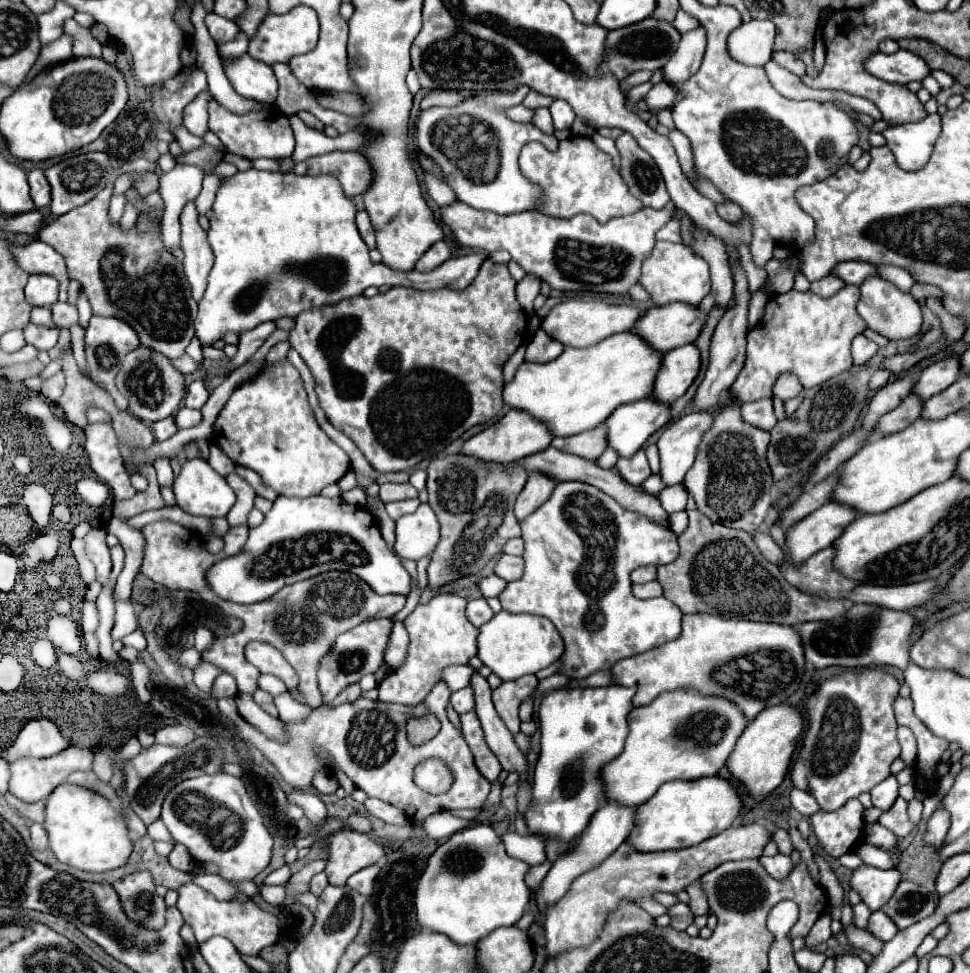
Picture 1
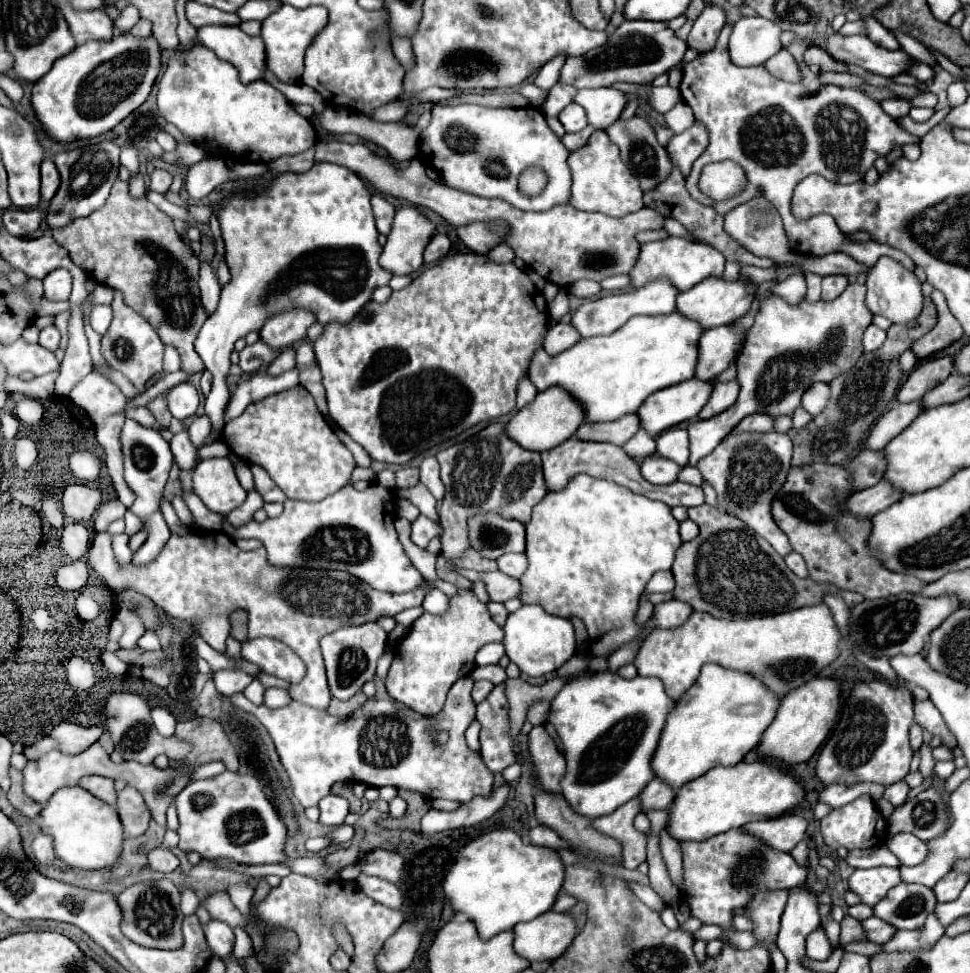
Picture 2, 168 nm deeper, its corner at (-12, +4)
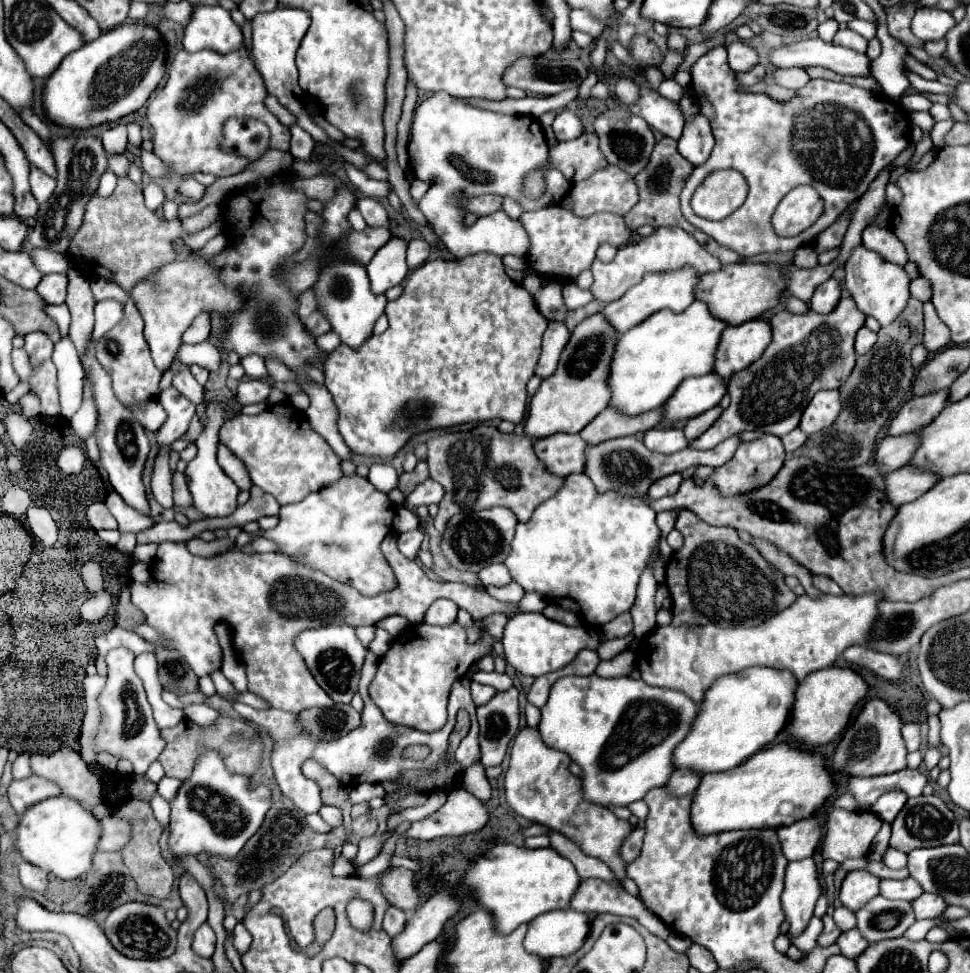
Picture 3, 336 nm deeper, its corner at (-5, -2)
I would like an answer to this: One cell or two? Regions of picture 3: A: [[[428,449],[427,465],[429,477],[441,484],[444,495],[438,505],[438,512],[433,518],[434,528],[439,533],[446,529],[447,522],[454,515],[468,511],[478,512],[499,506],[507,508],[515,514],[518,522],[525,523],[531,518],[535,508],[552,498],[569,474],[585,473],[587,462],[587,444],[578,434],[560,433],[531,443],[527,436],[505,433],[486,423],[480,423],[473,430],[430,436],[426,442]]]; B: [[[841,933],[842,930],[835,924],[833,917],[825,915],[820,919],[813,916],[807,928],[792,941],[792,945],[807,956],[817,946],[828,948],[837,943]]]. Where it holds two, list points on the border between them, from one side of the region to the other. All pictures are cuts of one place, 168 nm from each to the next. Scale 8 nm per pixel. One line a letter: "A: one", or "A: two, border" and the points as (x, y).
A: two, border (533, 443), (532, 450), (543, 466), (551, 474), (563, 477)
B: two, border (822, 919), (823, 926), (817, 939), (818, 945)

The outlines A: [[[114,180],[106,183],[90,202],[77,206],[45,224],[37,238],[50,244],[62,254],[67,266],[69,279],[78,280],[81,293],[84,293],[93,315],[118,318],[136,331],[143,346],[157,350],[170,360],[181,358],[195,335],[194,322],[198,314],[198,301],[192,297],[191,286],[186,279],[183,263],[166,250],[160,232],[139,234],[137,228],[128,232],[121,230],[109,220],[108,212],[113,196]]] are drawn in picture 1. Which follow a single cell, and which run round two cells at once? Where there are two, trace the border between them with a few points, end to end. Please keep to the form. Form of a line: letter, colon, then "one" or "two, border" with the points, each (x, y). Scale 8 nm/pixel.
A: one

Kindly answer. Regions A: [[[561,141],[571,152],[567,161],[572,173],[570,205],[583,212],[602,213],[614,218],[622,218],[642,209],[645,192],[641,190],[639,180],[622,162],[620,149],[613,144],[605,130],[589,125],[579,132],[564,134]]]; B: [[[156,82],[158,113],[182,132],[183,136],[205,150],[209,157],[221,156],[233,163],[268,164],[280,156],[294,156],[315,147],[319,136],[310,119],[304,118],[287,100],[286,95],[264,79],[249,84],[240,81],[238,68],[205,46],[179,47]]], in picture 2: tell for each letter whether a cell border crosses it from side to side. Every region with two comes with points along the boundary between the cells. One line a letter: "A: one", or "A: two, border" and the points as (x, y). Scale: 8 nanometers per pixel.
A: two, border (597, 131), (590, 136), (585, 144), (571, 152)
B: one

